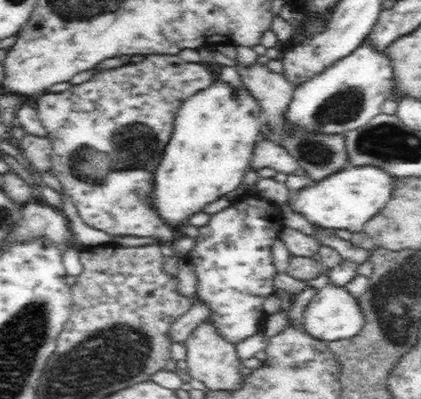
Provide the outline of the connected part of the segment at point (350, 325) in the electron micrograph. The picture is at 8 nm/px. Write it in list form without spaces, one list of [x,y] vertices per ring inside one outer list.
[[[328,283],[318,290],[317,294],[310,300],[299,323],[305,326],[312,337],[330,342],[349,340],[351,337],[360,335],[366,322],[358,298],[350,295],[344,286]]]

